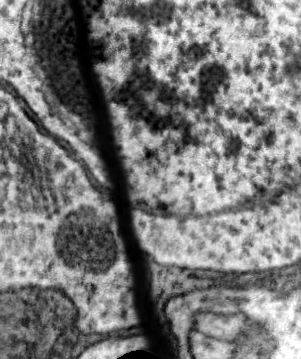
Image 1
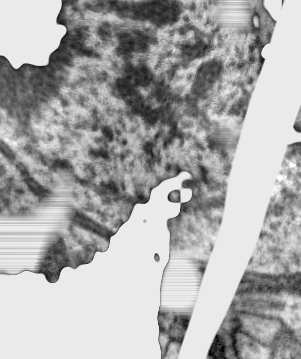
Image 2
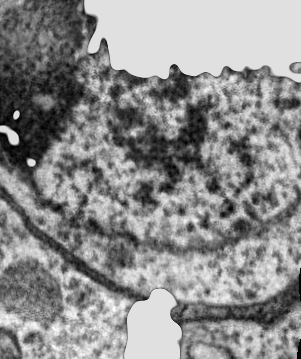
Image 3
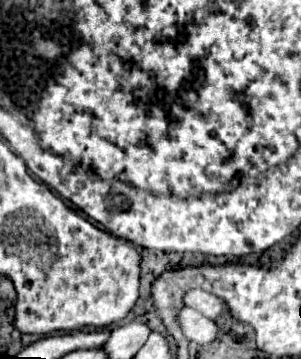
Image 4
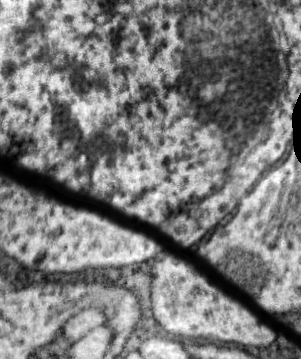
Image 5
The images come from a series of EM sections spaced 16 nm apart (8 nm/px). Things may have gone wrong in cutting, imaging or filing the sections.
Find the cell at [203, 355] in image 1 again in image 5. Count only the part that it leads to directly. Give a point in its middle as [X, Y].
[86, 352]

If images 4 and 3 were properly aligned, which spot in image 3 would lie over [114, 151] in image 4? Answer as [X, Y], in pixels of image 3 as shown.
[114, 203]

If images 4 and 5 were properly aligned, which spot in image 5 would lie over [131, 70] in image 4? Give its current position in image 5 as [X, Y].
[128, 115]

